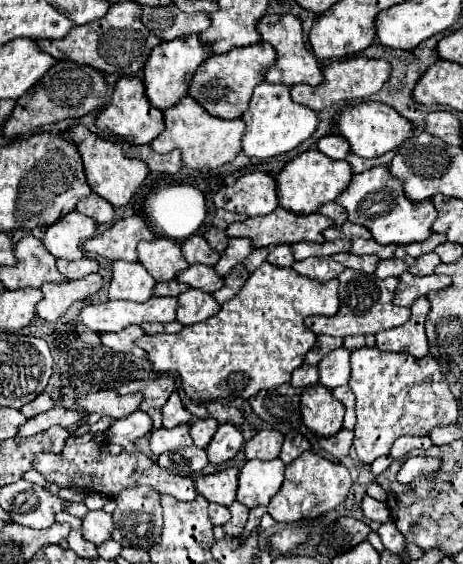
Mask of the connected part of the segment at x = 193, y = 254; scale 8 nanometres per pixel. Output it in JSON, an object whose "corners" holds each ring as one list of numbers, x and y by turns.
{"corners":[[192,235,182,243,182,253,190,265,204,263,204,265,216,265,220,259,220,253,214,251,208,241,202,235]]}

